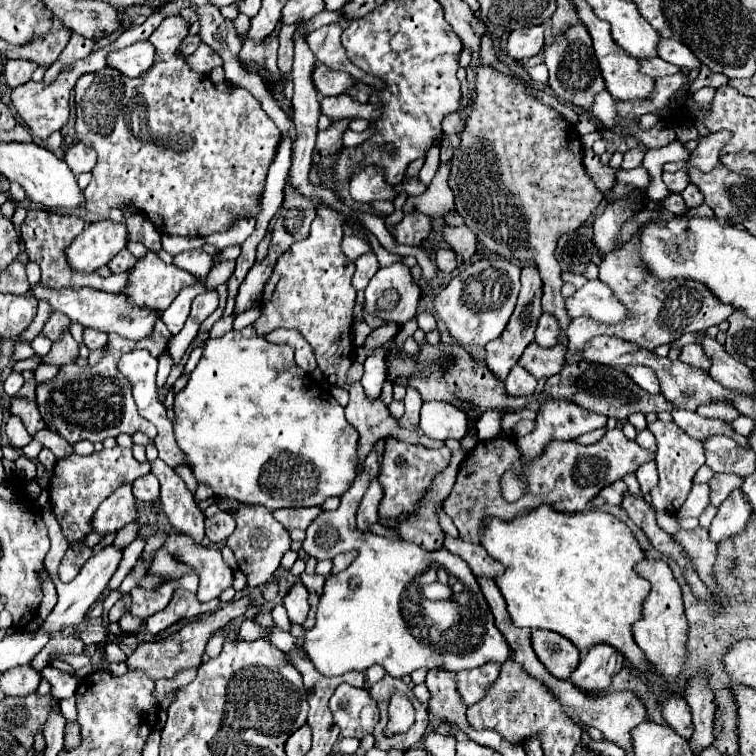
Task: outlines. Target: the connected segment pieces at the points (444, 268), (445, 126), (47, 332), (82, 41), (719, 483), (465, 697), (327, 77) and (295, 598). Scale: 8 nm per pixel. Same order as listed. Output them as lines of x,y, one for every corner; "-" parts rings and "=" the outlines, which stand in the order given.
440,249
440,251
436,253
436,267
438,267
442,273
452,273
452,271
458,267
456,253
450,251
450,249
=
458,113
447,115
442,121
442,130
444,134
451,135
459,134
463,131
464,125
461,123
461,118
=
52,311
40,333
44,337
48,337
50,341
56,341
56,339
60,339
62,331
68,329
68,325
70,325
70,319
66,319
66,315
62,315
60,311
=
72,33
70,41
68,41
68,45
64,47
64,51
60,53
60,57
48,67
48,71
46,71
46,75
44,75
44,83
52,83
52,81
58,77
60,71
68,69
74,61
88,57
88,55
92,53
94,43
96,43
94,39
86,39
86,37
82,37
82,35
=
716,475
708,485
710,485
710,505
718,507
734,487
742,485
742,481
732,481
732,475
=
486,663
486,667
478,667
474,671
458,671
456,691
462,703
474,705
478,699
482,699
490,683
494,683
494,677
498,677
498,671
500,671
500,665
496,663
=
316,63
314,85
318,87
318,93
324,97
326,95
342,95
354,85
354,79
352,79
352,75
346,75
342,71
334,71
322,63
=
298,581
296,585
290,587
290,591
284,595
282,599
282,605
286,607
288,611
288,617
292,623
298,623
302,625
306,615
308,615
308,589

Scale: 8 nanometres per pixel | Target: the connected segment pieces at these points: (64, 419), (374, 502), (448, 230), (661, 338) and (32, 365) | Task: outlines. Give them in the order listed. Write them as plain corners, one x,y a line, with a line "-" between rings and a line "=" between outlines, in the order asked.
158,319
152,335
146,339
140,339
140,341
128,341
118,335
108,335
106,353
98,365
92,365
92,367
88,365
82,369
72,363
62,365
62,375
36,385
36,403
38,403
38,409
40,409
42,419
46,421
48,429
56,431
72,445
82,439
98,443
98,441
104,441
106,437
116,439
122,433
134,435
136,431
140,431
148,437
154,437
156,427
138,415
138,409
134,407
130,383
126,383
126,379
122,379
122,373
118,371
116,363
122,353
130,353
134,349
146,349
154,357
158,357
166,351
168,341
170,341
170,331
162,323
162,319
=
374,477
358,505
358,529
360,531
368,531
366,527
370,523
376,523
378,521
378,503
382,499
382,485
378,481
378,477
=
442,227
442,239
450,245
450,249
454,249
458,255
462,255
464,261
468,261
472,255
476,253
478,240
472,231
468,231
468,227
=
634,235
622,249
612,251
604,261
600,263
600,273
598,279
606,283
612,291
614,297
626,305
626,319
616,323
616,325
606,325
598,323
594,319
572,319
568,325
568,341
570,349
568,353
578,361
578,347
586,343
586,339
592,339
596,335
612,335
620,337
628,343
636,343
648,351
654,351
658,345
672,345
682,337
682,333
696,333
696,331
706,331
712,325
720,325
722,321
728,319
728,315
734,313
732,307
724,307
702,287
700,283
690,283
684,279
672,281
672,283
658,283
644,267
638,263
636,257
638,251
638,237
=
34,355
34,357
30,357
30,359
18,361
18,363
14,365
14,371
18,371
18,373
22,373
22,371
34,371
34,369
36,369
40,363
42,363
42,357

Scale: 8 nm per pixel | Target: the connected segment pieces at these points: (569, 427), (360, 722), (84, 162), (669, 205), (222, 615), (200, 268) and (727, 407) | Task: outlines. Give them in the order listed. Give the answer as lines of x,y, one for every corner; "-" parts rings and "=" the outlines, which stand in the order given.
550,399
550,401
544,401
538,409
538,417
536,417
536,427
526,435
526,437
520,437
516,439
518,443
518,449
522,451
524,459
530,461
534,459
542,447
554,439
564,439
564,441
570,441
570,439
578,439
582,433
588,433
592,429
598,429
598,427
606,427
606,421
608,417
604,415
598,415
598,413
592,413
592,411
586,411
582,407
578,407
576,403
570,403
570,401
558,401
558,399
=
348,683
336,687
330,699
330,711
344,737
362,739
372,733
378,723
378,707
374,699
370,699
370,693
366,689
350,687
=
78,141
72,147
68,147
68,151
64,155
64,161
74,171
74,175
80,175
84,171
90,171
96,165
96,151
=
670,193
668,197
664,197
664,199
660,201
660,205
666,207
666,209
668,209
670,213
674,213
674,215
684,215
684,213
686,213
684,199
682,199
682,195
678,195
678,193
=
242,597
238,601
232,601
232,603
226,603
222,605
218,611
214,611
212,615
204,617
204,619
198,619
198,621
190,621
188,625
184,625
176,635
168,637
168,639
162,639
162,641
156,641
156,643
140,643
136,647
136,651
128,657
128,667
130,669
140,669
144,673
148,673
154,681
156,679
162,679
162,677
172,677
176,675
180,669
188,669
188,667
198,667
202,663
202,655
204,655
204,649
206,649
206,643
208,639
224,629
232,619
236,617
242,617
242,613
250,607
250,599
248,597
=
196,249
196,251
184,251
180,255
174,257
174,265
192,273
194,277
198,279
206,279
206,275
210,273
212,269
212,257
208,253
204,253
202,249
=
716,401
716,403
708,403
708,405
700,405
696,409
700,415
704,417
710,417
710,419
728,419
728,421
734,421
740,413
736,411
734,403
732,401

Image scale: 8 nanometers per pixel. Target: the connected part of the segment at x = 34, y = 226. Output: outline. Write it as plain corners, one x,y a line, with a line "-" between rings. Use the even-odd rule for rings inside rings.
30,209
26,221
22,223
22,239
26,241
26,251
28,257
32,261
36,261
42,269
42,283
50,289
64,289
64,287
72,287
72,289
80,289
80,287
92,287
92,289
100,289
100,291
118,291
126,285
126,273
110,279
100,277
98,273
80,273
76,269
72,269
66,261
66,253
64,249
82,233
84,229
84,219
72,215
72,213
54,213
54,211
42,211
42,209
-
34,215
38,215
38,221
34,219

